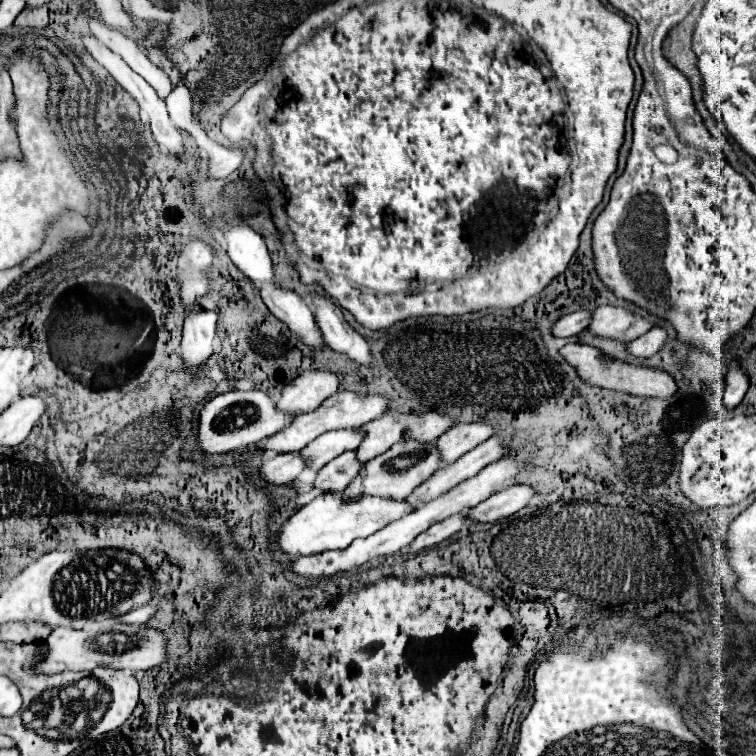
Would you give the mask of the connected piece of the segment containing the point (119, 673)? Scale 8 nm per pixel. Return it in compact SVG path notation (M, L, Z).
M94 670L94 678L110 692L110 704L100 722L96 722L89 731L92 740L122 726L138 704L138 682L132 674L124 670Z

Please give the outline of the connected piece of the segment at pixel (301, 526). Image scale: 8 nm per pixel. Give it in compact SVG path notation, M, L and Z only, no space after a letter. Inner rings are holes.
M320 494L282 522L276 542L278 548L288 556L310 556L326 550L342 550L348 548L356 538L368 538L388 522L394 522L410 512L414 512L414 508L402 500L380 500L378 496L344 500L342 494Z

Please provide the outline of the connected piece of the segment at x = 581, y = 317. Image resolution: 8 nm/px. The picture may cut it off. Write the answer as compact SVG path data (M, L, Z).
M578 310L574 314L566 314L560 320L556 320L550 332L556 338L570 338L570 336L576 336L582 330L586 330L588 320L590 320L590 312L588 310Z

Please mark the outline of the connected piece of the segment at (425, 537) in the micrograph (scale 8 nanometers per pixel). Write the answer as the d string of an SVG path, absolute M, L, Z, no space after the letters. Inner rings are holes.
M462 512L462 514L456 514L456 516L446 518L444 522L438 522L438 524L434 524L434 526L430 526L426 532L422 532L422 534L410 544L410 548L408 548L404 554L416 554L416 552L420 552L420 550L438 546L440 542L448 540L454 532L458 532L460 526L466 524L466 522L468 522L468 520L464 518L464 512Z

